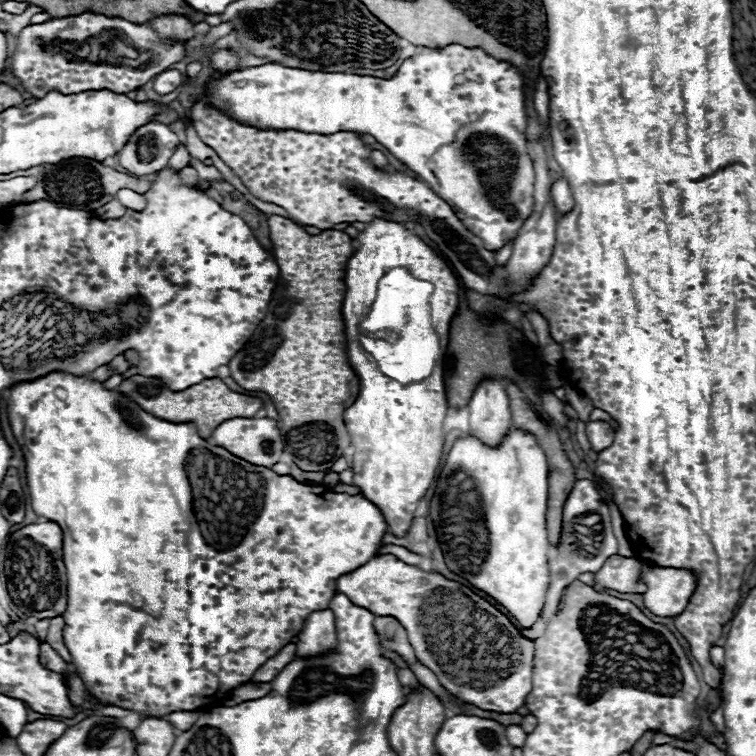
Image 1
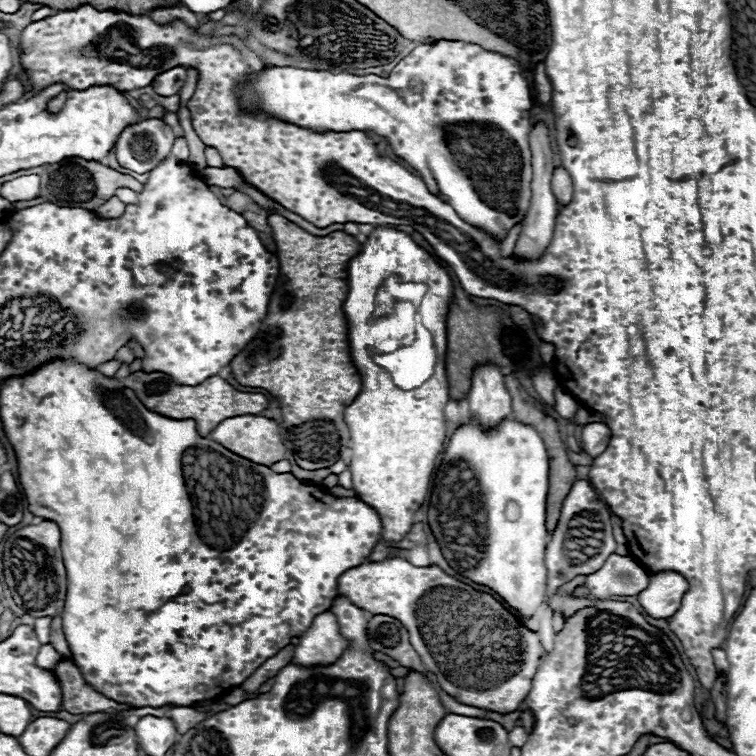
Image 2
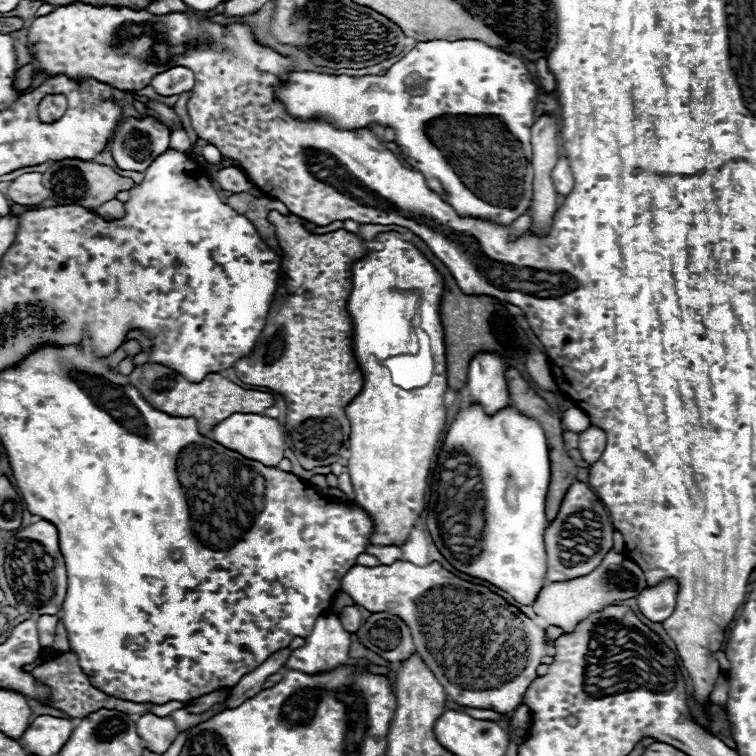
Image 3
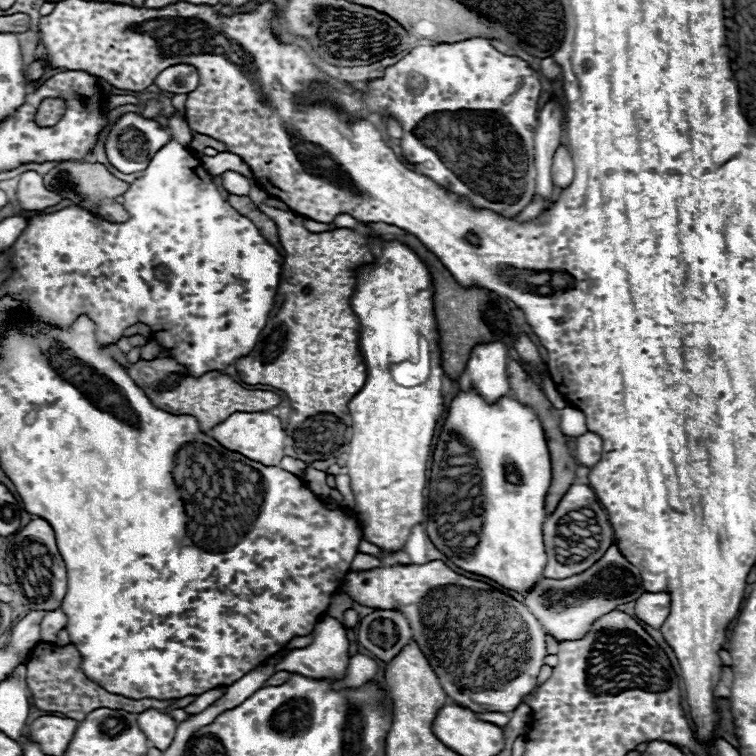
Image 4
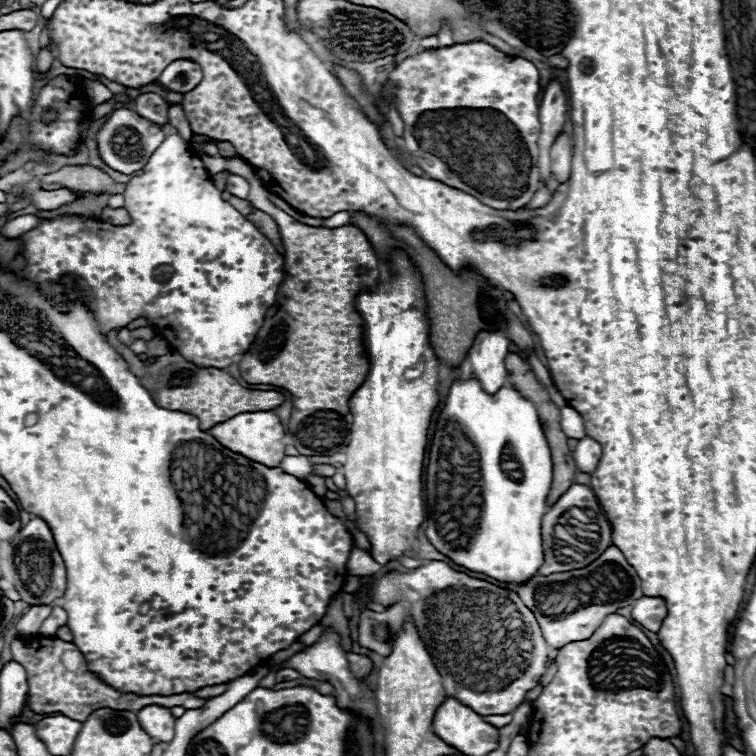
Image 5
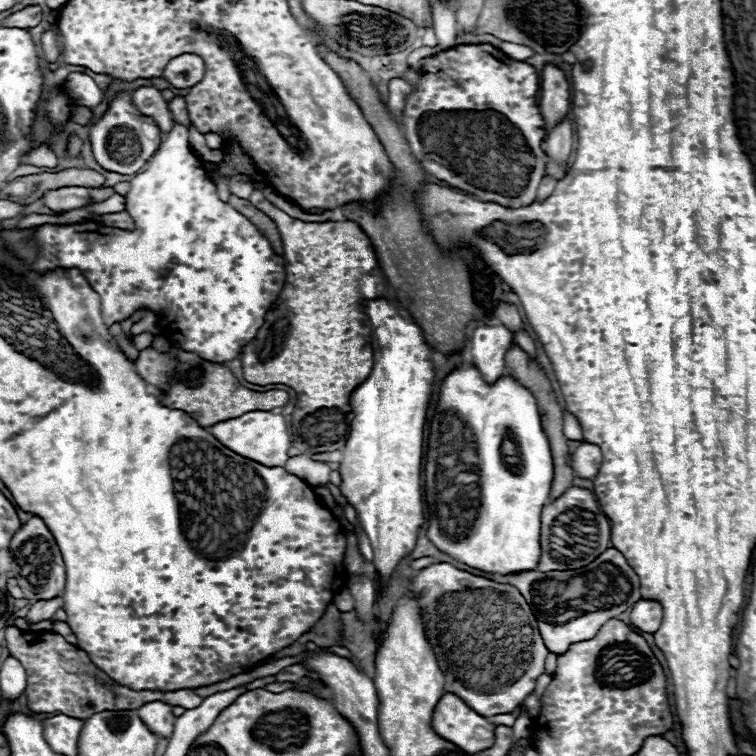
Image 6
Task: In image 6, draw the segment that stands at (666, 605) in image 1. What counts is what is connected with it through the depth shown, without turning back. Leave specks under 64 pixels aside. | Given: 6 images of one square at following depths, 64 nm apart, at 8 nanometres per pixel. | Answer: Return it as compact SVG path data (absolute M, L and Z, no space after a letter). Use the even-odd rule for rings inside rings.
M640 598L640 602L636 602L632 606L632 614L630 614L630 622L632 626L636 626L640 632L650 632L654 634L662 622L664 616L664 608L660 602L656 600L644 600Z

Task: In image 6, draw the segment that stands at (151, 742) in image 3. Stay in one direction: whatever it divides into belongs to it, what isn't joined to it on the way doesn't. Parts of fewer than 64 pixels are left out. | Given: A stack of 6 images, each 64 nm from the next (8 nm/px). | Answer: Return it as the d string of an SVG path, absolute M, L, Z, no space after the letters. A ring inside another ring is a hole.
M148 702L142 708L136 710L140 720L150 728L152 734L160 738L170 738L174 732L174 720L176 716L172 714L172 706L164 702Z

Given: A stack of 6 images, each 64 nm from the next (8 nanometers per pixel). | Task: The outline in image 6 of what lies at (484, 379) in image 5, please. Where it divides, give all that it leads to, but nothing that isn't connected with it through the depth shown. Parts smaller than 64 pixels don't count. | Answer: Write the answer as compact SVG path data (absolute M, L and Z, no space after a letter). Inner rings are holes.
M480 326L472 334L472 362L488 384L504 374L504 354L512 344L512 334L504 326Z

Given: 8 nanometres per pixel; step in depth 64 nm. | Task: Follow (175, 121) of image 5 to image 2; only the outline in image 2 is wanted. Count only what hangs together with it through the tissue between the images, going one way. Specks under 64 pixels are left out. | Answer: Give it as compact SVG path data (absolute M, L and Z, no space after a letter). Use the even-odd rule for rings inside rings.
M176 138L170 154L172 154L176 160L186 162L186 160L188 160L188 144L186 144L186 140L184 140L184 138Z

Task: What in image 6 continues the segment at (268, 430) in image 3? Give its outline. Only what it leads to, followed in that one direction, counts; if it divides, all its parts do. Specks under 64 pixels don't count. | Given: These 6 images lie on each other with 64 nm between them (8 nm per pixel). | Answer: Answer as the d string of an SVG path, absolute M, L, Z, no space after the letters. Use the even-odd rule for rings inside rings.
M264 410L246 412L238 418L230 418L210 426L208 432L220 442L224 442L224 446L228 446L230 450L236 450L236 454L244 454L244 458L250 458L264 466L284 466L288 460L290 436L286 430L286 420L276 412L264 412Z

